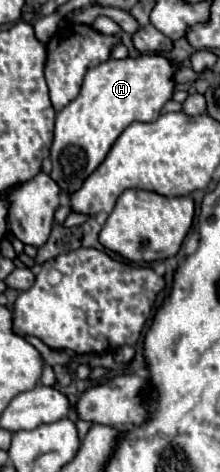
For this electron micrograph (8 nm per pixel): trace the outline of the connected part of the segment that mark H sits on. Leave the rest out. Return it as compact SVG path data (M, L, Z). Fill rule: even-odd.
M146 53L140 57L108 59L86 73L80 95L56 115L54 143L50 149L54 167L50 177L60 185L62 199L76 191L104 161L112 143L130 123L150 123L158 119L164 103L172 99L176 71L178 65L172 59L160 53Z

